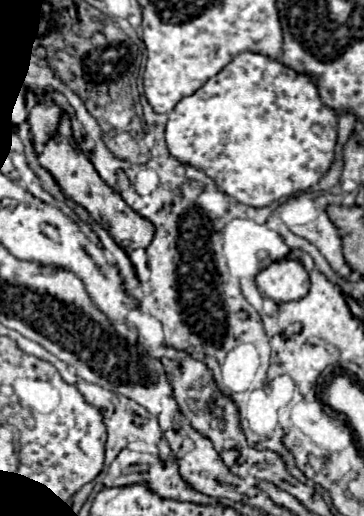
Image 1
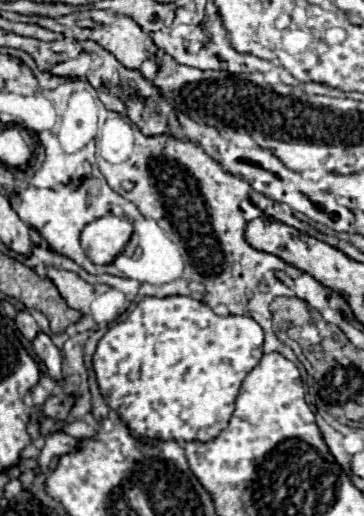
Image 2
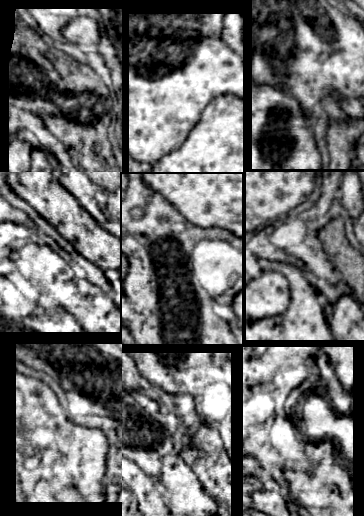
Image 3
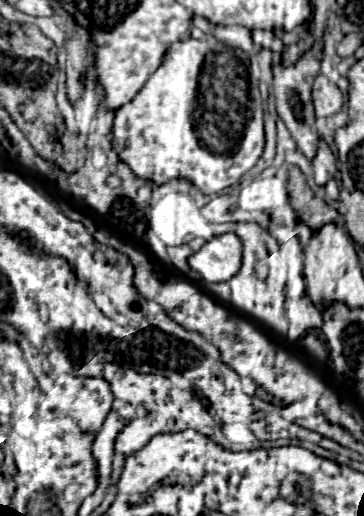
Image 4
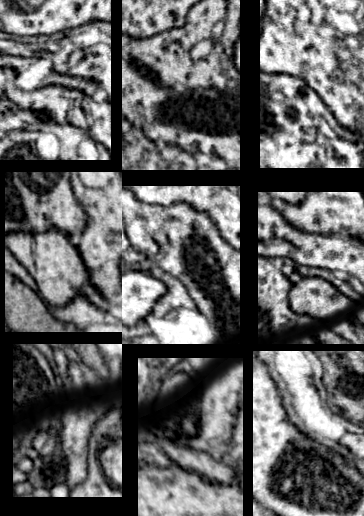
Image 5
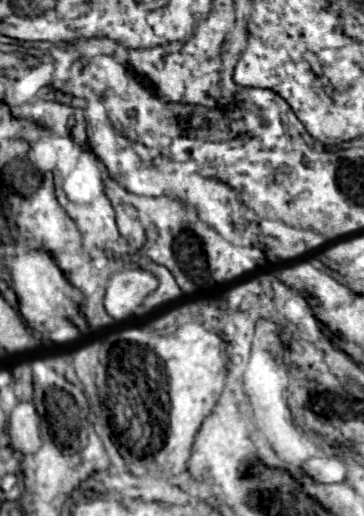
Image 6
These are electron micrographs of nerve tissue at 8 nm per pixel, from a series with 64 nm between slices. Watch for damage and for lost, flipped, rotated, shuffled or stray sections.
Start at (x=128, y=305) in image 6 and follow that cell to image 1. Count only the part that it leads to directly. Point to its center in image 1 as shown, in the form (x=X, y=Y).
(x=284, y=280)

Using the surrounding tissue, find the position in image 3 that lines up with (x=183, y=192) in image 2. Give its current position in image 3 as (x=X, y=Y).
(x=176, y=332)

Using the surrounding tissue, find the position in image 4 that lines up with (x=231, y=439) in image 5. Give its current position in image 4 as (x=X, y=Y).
(x=173, y=44)

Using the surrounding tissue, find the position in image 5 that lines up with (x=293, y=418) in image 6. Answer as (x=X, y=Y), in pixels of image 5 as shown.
(x=323, y=401)

